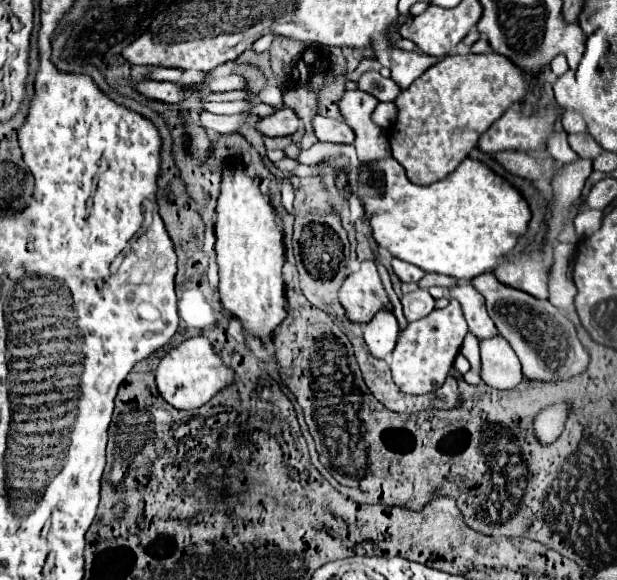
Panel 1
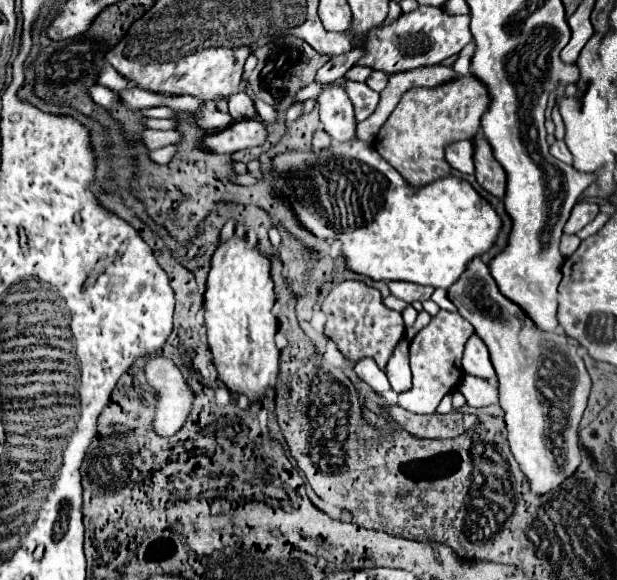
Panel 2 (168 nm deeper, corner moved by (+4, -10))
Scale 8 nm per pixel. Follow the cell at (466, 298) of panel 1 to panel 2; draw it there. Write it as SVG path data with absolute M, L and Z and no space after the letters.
M474 334L470 336L466 348L464 348L464 360L462 360L462 368L466 374L476 376L476 378L484 378L490 382L496 382L496 374L488 356L488 350L484 348L484 342Z

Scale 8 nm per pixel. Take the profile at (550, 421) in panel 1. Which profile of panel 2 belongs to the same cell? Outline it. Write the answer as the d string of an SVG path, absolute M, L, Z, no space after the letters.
M472 258L468 262L468 268L460 276L460 280L456 280L448 288L448 298L458 308L458 314L472 324L474 332L480 336L480 340L484 340L490 352L490 360L500 382L498 392L500 392L500 406L504 410L504 422L508 430L506 438L510 444L510 452L514 454L522 474L530 482L530 492L534 496L544 496L548 492L554 492L554 488L560 488L562 482L574 476L580 466L578 424L592 388L582 358L568 344L564 334L540 332L514 302L502 296L494 278L490 276L488 264L484 264L482 258Z

